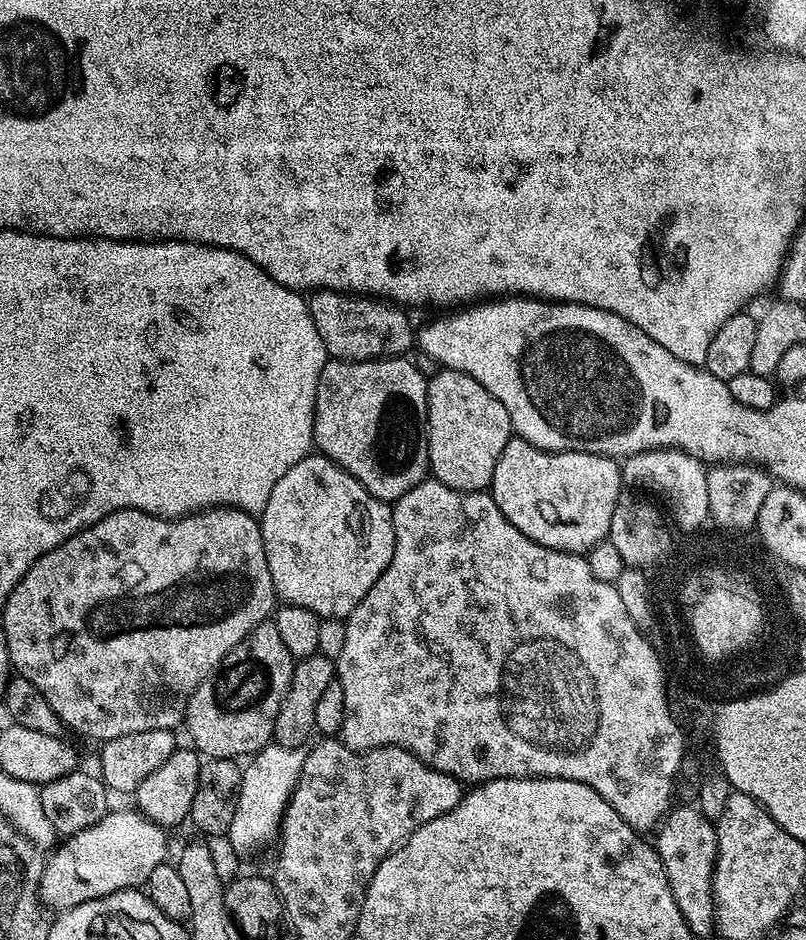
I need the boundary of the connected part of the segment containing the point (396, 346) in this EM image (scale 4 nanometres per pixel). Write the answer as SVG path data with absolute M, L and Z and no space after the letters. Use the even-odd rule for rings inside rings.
M329 288L313 291L307 297L310 318L322 337L329 357L346 362L366 362L385 358L404 358L414 348L418 332L401 305L371 296L357 296L347 292L332 292Z

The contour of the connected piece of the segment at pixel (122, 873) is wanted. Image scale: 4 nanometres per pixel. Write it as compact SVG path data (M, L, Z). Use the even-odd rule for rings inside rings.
M139 810L131 811L109 811L94 826L67 837L64 845L45 859L40 883L40 903L45 909L56 908L61 913L118 890L147 885L154 866L169 859L169 833L147 820Z

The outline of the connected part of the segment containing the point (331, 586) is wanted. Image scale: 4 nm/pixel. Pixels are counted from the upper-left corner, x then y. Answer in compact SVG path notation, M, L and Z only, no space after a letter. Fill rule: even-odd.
M309 454L301 458L294 466L290 466L290 470L286 470L286 474L282 474L282 478L278 478L274 491L271 492L270 499L266 502L266 510L258 519L262 530L262 542L266 546L266 566L270 566L270 578L274 582L277 597L283 603L302 606L321 618L329 616L346 618L349 616L354 610L354 606L358 606L358 602L362 602L362 598L366 598L366 594L370 594L370 586L374 586L374 582L378 582L378 578L382 578L382 570L386 570L386 566L390 566L390 558L394 558L394 522L392 521L391 507L385 501L374 498L362 486L362 482L358 482L358 478L354 478L349 472L342 470L329 456Z

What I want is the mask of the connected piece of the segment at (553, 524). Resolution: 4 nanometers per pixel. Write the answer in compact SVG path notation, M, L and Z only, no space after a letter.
M513 435L512 439L506 442L506 450L502 450L502 458L498 458L498 466L494 466L494 478L492 479L490 495L494 498L498 510L502 510L505 518L514 526L518 526L518 530L522 530L522 534L526 534L526 538L559 552L586 554L599 540L607 537L610 530L610 518L614 514L614 506L618 502L621 491L620 464L613 457L599 456L589 452L543 452L540 448L535 448L530 442L523 440L521 436Z

